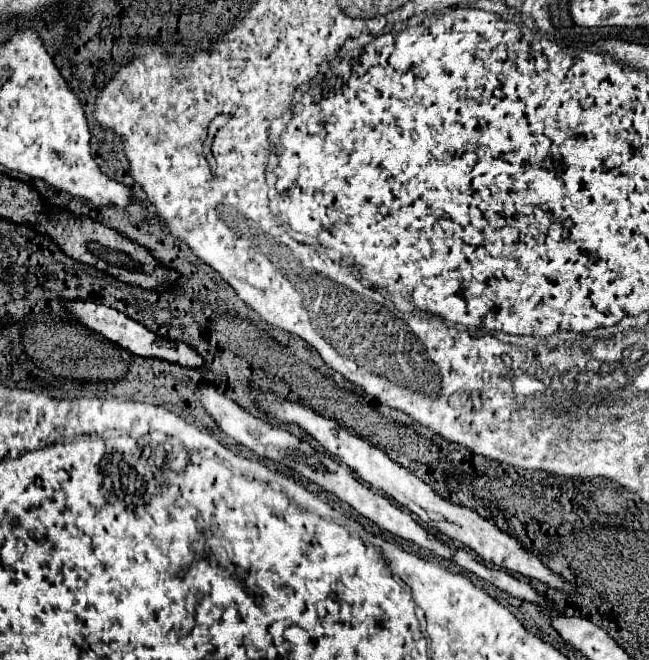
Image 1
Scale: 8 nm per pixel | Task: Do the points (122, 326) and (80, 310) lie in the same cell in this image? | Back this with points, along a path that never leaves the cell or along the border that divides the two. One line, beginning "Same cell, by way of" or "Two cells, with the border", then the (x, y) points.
Same cell, by way of (100, 325)

